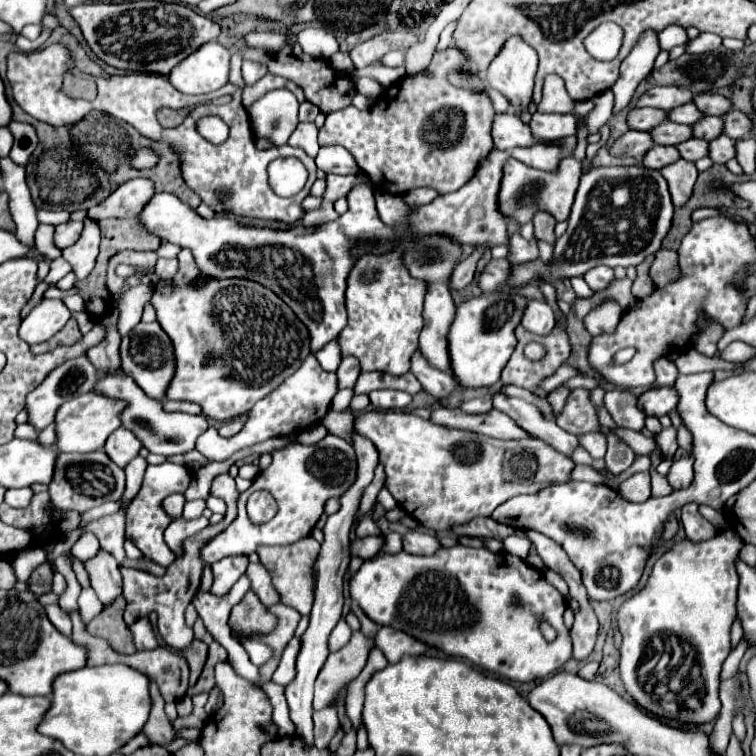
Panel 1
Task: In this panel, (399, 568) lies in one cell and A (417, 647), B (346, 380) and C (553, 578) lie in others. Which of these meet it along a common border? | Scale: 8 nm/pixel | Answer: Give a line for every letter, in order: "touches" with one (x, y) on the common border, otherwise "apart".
A: touches (407, 634)
B: apart
C: touches (552, 584)

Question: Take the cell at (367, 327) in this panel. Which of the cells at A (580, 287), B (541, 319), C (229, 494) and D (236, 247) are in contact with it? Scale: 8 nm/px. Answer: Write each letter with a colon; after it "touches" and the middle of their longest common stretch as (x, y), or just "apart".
A: apart
B: apart
C: apart
D: touches (345, 300)

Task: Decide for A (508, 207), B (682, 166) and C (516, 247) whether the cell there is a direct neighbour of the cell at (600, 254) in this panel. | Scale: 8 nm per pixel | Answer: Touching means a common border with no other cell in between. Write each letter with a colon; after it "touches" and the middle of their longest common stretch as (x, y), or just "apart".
A: touches (573, 197)
B: touches (668, 189)
C: touches (525, 261)

